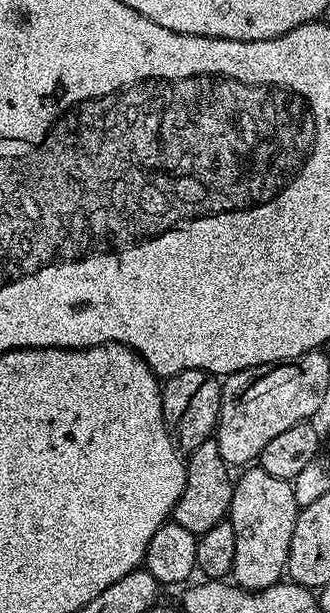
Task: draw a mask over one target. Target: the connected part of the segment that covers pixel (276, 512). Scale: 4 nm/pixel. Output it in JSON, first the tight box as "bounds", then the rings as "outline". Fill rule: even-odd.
{"bounds":[228,467,299,589],"outline":[[[250,467],[239,472],[234,482],[234,494],[228,520],[236,531],[236,559],[232,581],[244,589],[264,589],[283,580],[286,573],[288,547],[292,543],[292,531],[296,531],[299,506],[294,486],[276,475],[268,475],[260,467]]]}

